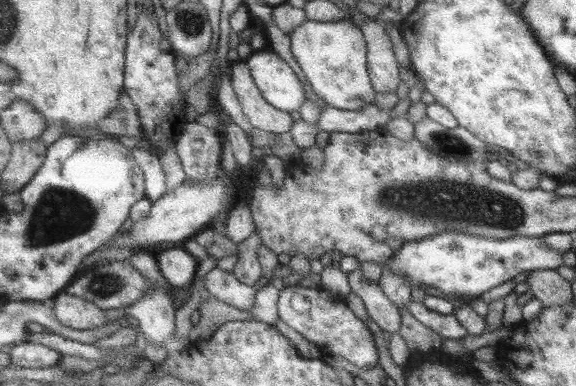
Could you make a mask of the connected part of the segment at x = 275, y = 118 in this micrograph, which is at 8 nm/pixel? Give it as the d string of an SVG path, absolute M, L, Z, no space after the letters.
M237 59L232 62L230 70L230 84L233 92L252 127L273 133L290 131L293 122L291 117L287 112L275 110L264 101L254 85L244 60Z

